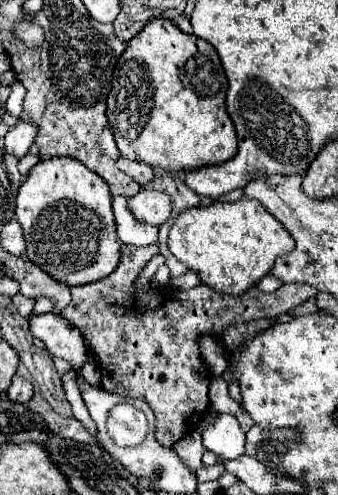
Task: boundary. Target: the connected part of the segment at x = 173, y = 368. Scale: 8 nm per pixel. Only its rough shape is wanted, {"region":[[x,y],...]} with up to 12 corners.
{"region":[[157,246],[61,310],[103,390],[147,400],[161,446],[209,410],[199,338],[277,318],[309,284],[137,288]]}

